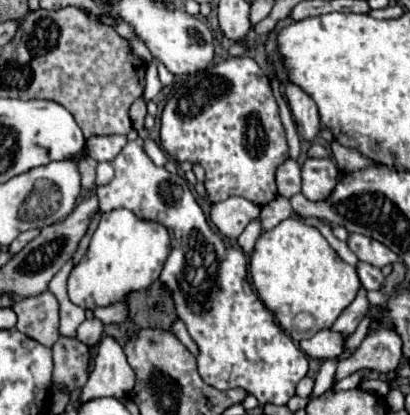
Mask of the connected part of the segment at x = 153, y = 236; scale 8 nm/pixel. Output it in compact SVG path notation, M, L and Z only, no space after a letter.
M113 209L101 217L87 253L73 267L67 279L69 299L83 309L95 309L123 301L133 291L149 289L159 279L169 251L171 235L167 227L139 219L133 211Z

